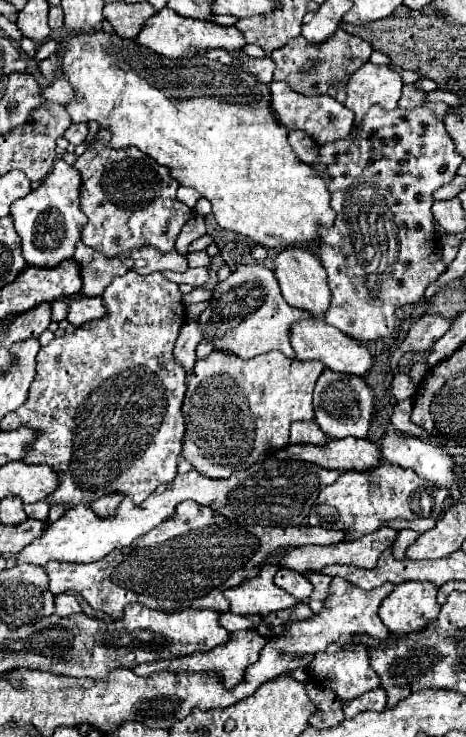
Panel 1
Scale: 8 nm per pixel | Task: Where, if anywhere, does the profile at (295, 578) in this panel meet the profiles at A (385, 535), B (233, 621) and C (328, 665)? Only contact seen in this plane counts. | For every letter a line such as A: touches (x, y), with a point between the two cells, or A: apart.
A: touches (293, 569)
B: apart
C: apart

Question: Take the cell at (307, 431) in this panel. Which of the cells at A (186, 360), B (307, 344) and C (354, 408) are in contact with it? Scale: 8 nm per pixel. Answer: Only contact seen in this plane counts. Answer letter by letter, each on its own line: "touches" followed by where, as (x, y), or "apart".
A: apart
B: apart
C: touches (321, 429)

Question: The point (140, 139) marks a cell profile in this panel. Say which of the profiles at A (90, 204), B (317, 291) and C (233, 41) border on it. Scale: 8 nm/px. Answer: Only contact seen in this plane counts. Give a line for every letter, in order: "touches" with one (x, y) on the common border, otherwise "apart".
A: touches (127, 146)
B: touches (297, 246)
C: touches (161, 54)

